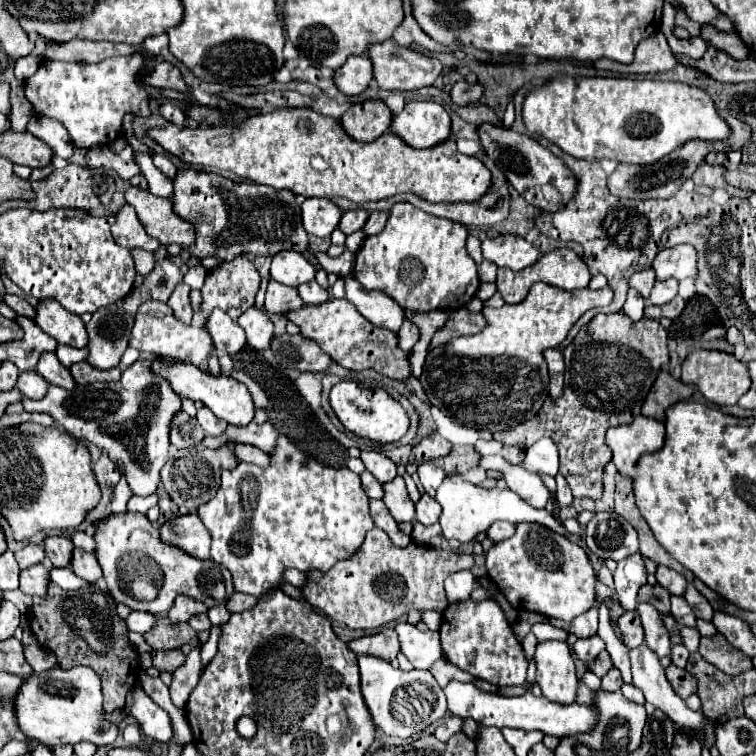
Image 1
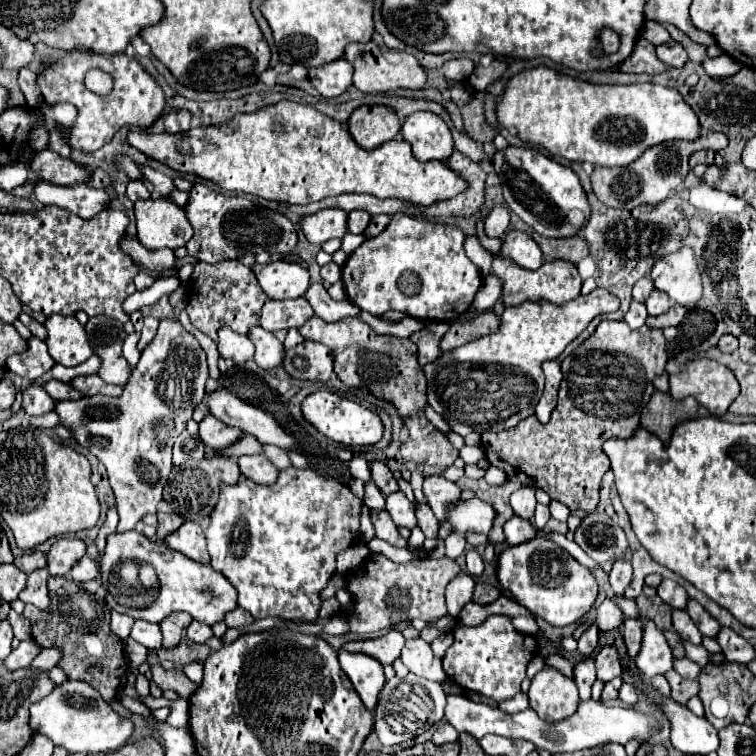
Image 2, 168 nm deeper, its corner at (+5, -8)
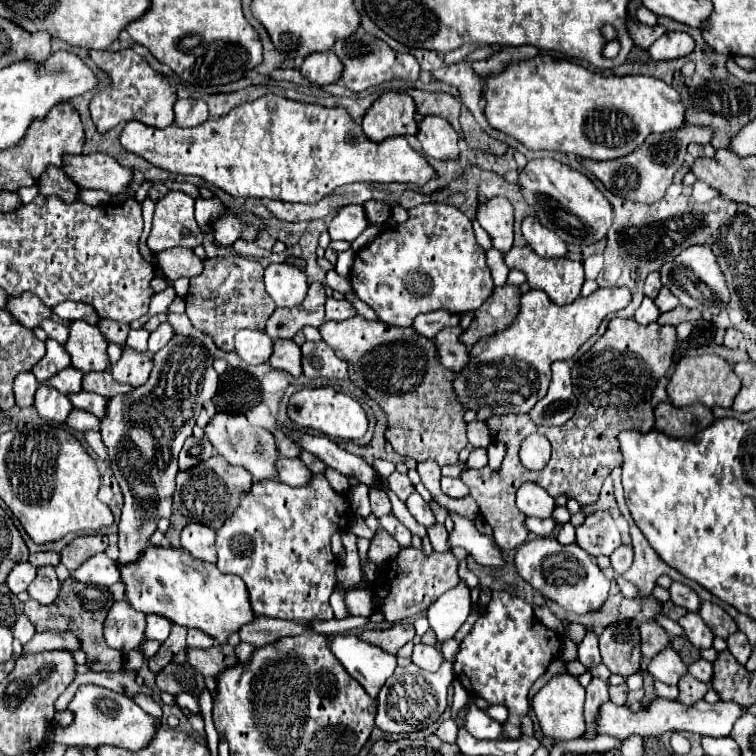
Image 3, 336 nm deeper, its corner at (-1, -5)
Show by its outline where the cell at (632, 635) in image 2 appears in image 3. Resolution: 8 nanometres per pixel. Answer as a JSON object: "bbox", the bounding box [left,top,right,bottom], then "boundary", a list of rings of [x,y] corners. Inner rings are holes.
{"bbox":[640,623,670,665],"boundary":[[[644,623],[640,627],[640,637],[642,637],[644,665],[648,665],[652,657],[656,657],[660,651],[664,651],[670,645],[668,633],[658,623]]]}

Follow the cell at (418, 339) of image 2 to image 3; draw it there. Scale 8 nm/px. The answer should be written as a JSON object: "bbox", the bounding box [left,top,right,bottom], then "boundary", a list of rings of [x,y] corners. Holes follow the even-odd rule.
{"bbox":[434,327,472,373],"boundary":[[[446,327],[434,339],[440,359],[442,359],[442,365],[454,373],[462,371],[472,361],[470,349],[464,343],[460,343],[462,333],[464,331],[460,327]]]}

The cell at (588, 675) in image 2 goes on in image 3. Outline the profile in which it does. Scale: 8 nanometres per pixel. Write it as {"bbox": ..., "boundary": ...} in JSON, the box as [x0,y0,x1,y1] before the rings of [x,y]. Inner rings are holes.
{"bbox":[582,677,608,739],"boundary":[[[594,677],[590,685],[586,687],[586,703],[584,703],[584,717],[588,731],[582,735],[582,739],[594,739],[592,731],[596,731],[596,711],[600,711],[600,703],[608,701],[608,685]]]}

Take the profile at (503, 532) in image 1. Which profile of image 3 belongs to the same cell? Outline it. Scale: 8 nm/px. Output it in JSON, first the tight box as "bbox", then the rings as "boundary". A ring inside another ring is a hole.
{"bbox":[526,517,558,537],"boundary":[[[528,517],[526,523],[528,523],[526,527],[528,527],[534,535],[538,535],[538,537],[548,537],[548,535],[554,531],[554,527],[558,525],[554,517],[548,517],[548,519],[534,519],[534,517]]]}

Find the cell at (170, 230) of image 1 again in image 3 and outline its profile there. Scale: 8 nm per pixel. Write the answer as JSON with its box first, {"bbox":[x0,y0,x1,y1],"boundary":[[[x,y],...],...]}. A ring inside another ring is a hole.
{"bbox":[148,191,204,253],"boundary":[[[170,191],[168,195],[164,195],[158,203],[156,203],[156,211],[154,211],[154,223],[152,223],[152,231],[148,237],[148,247],[152,253],[160,253],[168,247],[188,247],[194,249],[198,245],[202,245],[204,241],[204,231],[198,227],[196,219],[194,219],[194,199],[188,197],[182,191]]]}

